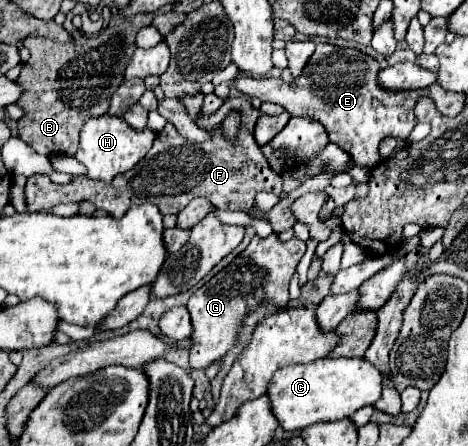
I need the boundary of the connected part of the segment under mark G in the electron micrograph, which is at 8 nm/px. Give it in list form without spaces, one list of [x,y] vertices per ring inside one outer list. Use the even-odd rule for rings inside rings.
[[[270,235],[266,239],[254,237],[244,253],[240,253],[210,283],[204,283],[200,289],[196,289],[196,293],[186,303],[186,309],[188,309],[190,319],[192,319],[190,369],[206,369],[210,363],[220,361],[224,357],[224,353],[236,343],[236,335],[238,335],[238,329],[242,325],[242,319],[248,315],[248,311],[254,309],[254,305],[260,299],[274,299],[280,307],[284,307],[288,303],[288,283],[290,283],[292,275],[296,273],[296,265],[304,257],[304,253],[306,253],[306,243],[298,241],[298,239],[280,241],[276,235]]]

